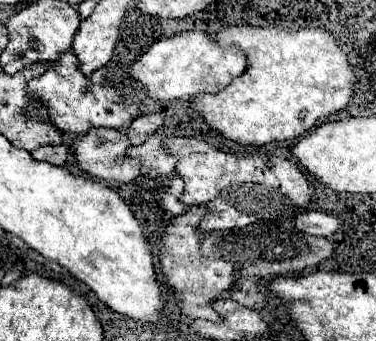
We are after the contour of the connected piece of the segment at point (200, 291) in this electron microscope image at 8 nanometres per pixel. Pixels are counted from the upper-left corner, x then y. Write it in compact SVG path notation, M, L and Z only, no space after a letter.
M196 205L196 207L190 207L184 215L174 217L162 237L162 247L160 247L162 271L164 271L170 287L174 287L182 311L190 317L198 317L200 307L210 307L216 299L226 297L228 291L232 287L236 287L236 283L240 279L240 275L238 275L240 267L236 263L202 255L200 245L202 245L204 235L198 231L198 225L202 223L202 217L206 213L208 213L208 207Z

